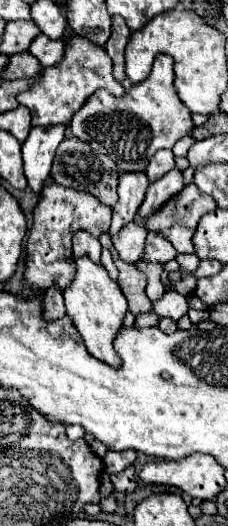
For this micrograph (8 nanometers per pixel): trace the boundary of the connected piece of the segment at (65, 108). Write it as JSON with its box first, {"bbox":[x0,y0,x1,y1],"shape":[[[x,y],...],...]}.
{"bbox":[16,36,124,126],"shape":[[[72,36],[64,42],[64,58],[60,64],[44,68],[36,77],[30,90],[20,92],[16,98],[22,106],[32,112],[32,126],[52,126],[52,124],[68,124],[72,114],[84,104],[84,100],[94,94],[94,90],[106,88],[114,96],[124,92],[122,84],[112,76],[112,60],[106,50],[96,46],[92,40],[84,36]]]}

